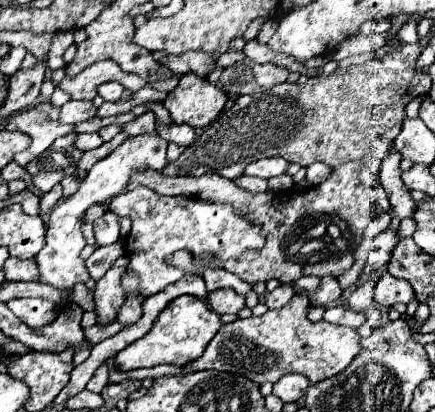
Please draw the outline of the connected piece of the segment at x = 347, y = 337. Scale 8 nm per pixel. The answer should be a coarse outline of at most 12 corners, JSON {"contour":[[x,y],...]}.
{"contour":[[310,299],[226,323],[192,361],[250,381],[320,383],[360,351]]}

